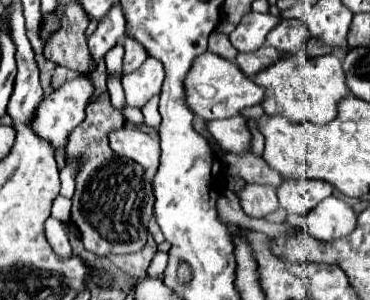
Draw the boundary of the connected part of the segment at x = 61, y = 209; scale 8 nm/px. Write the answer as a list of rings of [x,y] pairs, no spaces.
[[[58,195],[52,204],[51,216],[61,222],[68,222],[70,220],[71,206],[72,202],[70,199]]]

